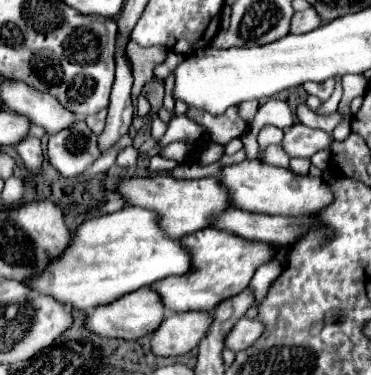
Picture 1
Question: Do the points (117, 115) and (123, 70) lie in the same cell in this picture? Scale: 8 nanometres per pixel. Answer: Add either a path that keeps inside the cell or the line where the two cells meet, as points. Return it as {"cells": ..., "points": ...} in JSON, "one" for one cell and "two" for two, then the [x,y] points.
{"cells":"one","points":[[122,93]]}

